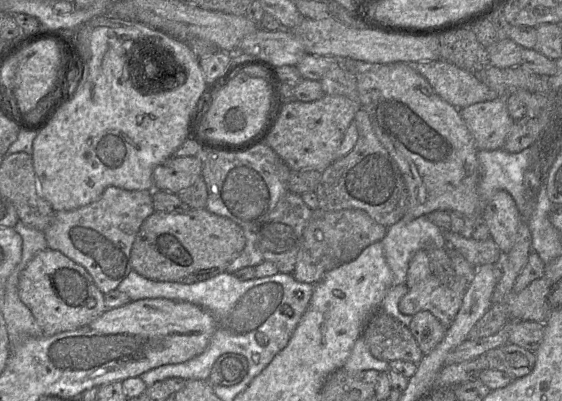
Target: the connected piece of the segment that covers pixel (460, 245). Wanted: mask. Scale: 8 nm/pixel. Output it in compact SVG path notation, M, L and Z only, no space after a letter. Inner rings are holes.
M446 231L444 237L447 246L456 249L475 269L488 264L497 264L501 257L501 251L491 238L475 240L465 238L460 233Z

